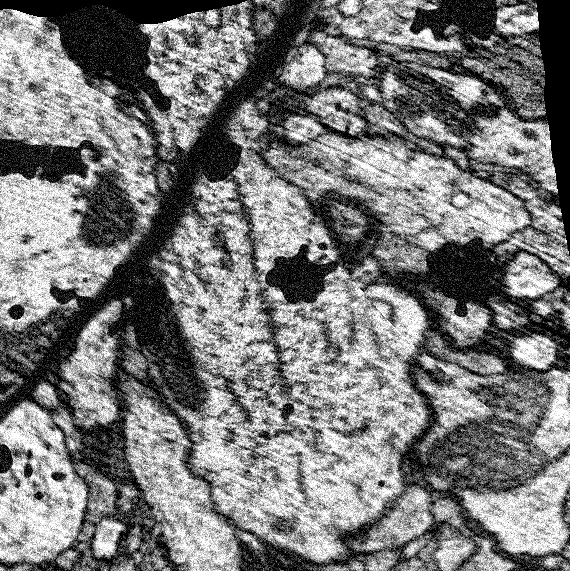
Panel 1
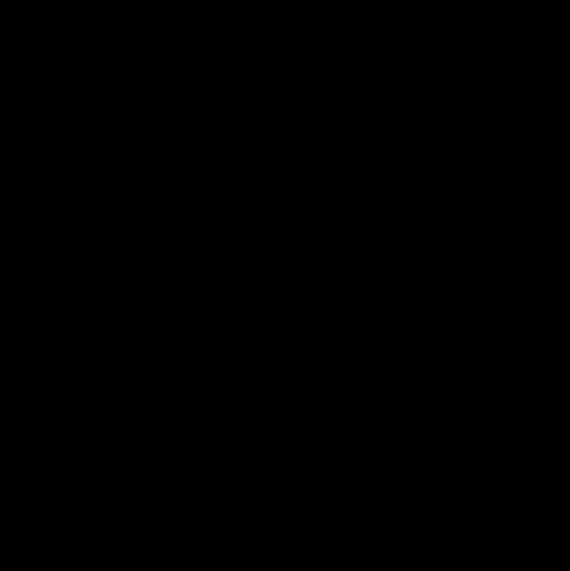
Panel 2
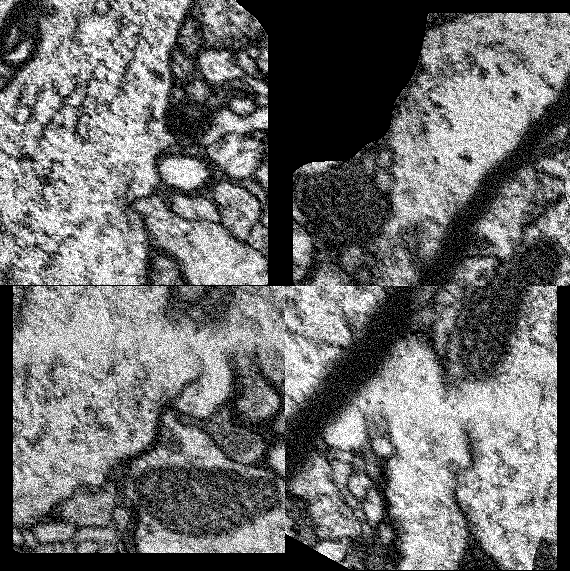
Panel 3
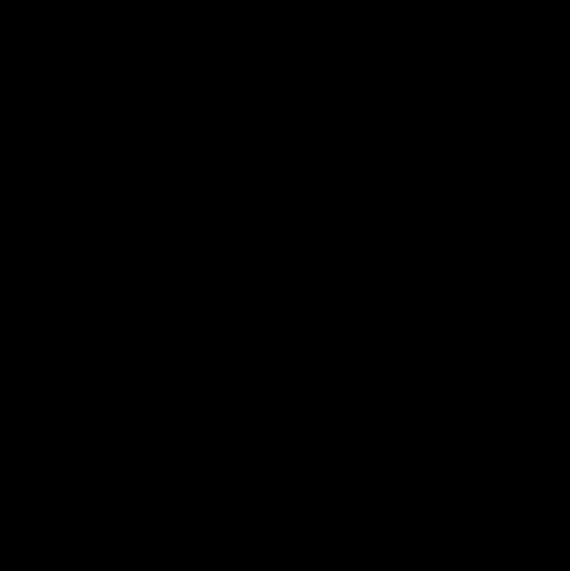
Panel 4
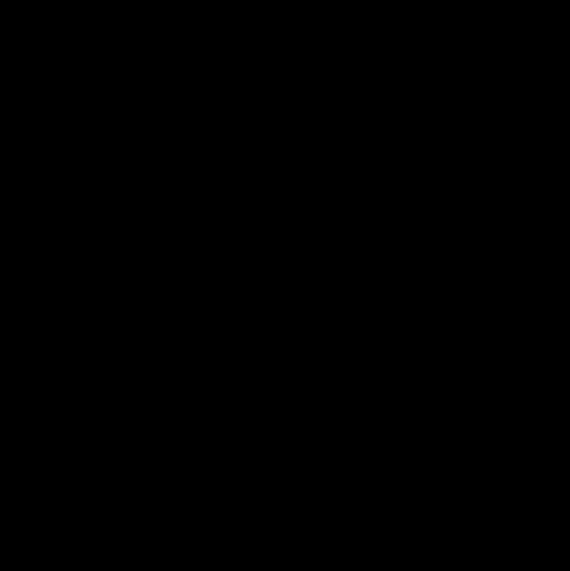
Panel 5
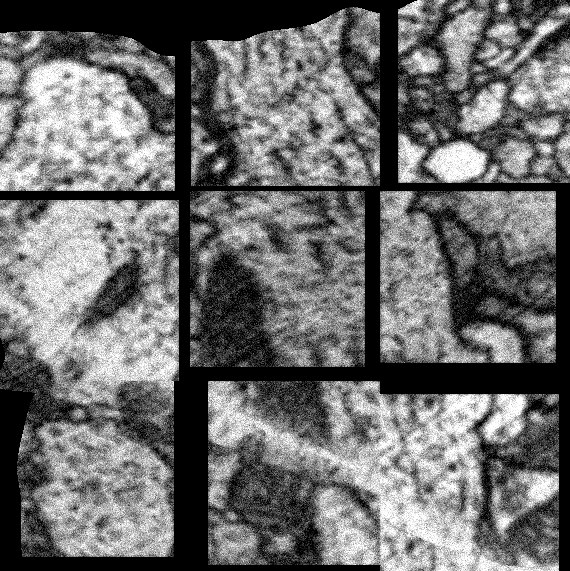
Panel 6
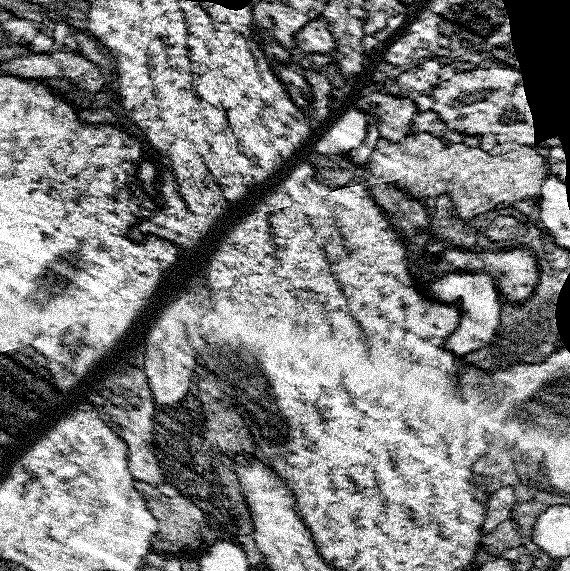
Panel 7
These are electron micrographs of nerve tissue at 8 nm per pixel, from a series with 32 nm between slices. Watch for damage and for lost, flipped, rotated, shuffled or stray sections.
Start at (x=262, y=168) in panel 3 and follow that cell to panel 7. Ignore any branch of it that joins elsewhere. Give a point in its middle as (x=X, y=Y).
(x=422, y=77)

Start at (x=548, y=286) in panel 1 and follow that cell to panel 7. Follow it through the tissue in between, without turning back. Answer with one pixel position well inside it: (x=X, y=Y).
(x=564, y=214)

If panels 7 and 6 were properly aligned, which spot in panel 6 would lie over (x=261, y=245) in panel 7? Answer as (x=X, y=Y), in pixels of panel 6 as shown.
(x=332, y=281)

